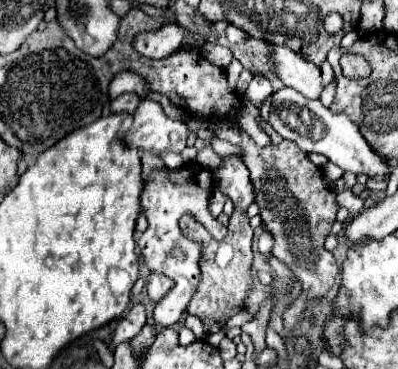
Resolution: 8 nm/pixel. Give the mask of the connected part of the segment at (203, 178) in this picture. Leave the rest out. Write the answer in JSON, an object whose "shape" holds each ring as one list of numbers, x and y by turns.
{"shape":[[182,167,176,171,162,169,152,175,148,185,144,187,144,193,140,195,140,205,148,219,148,229,142,233,138,247,144,255,146,267,152,273,162,273,176,283,176,297,164,297,156,303,154,313,152,313,152,317,156,321,154,325,168,327,168,325,178,323,192,299,192,291,196,291,196,283,200,281,200,265,198,265,200,245,182,235,182,231,178,227,180,217,186,213,192,215,218,241,226,235,226,227,222,223,218,223,218,219,212,217,208,211,208,197,212,193,212,185,214,185,212,173,206,169,200,169,200,167]]}

